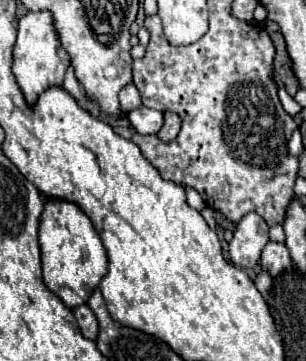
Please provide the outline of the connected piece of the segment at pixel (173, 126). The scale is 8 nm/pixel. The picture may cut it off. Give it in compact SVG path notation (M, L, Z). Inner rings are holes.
M167 112L167 114L165 114L165 124L163 124L163 128L159 130L157 136L159 136L163 142L171 142L171 140L177 138L179 130L181 130L181 120L179 120L179 116L175 116L173 112Z

